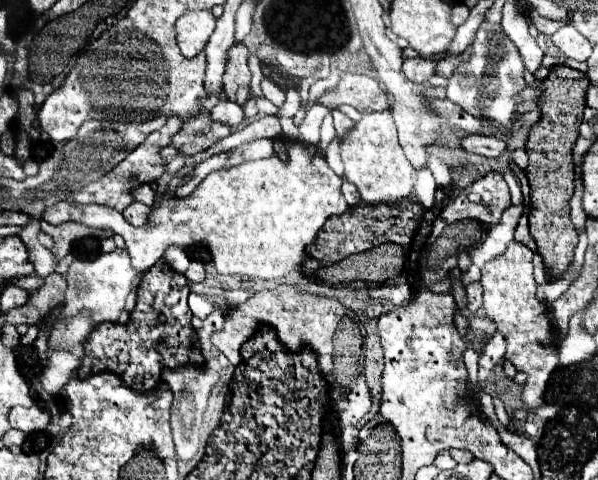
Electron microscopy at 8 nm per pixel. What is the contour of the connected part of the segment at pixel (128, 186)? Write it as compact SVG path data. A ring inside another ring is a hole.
M170 116L168 122L166 122L160 130L152 132L134 152L130 152L130 154L126 156L126 160L122 160L122 164L118 164L114 170L110 170L110 172L104 174L102 178L98 178L98 180L86 184L80 192L76 192L76 194L74 194L74 202L78 202L78 204L104 204L104 206L116 208L118 212L124 212L124 208L134 202L132 192L134 192L138 186L142 186L142 184L146 184L146 182L154 182L154 180L158 180L158 178L166 172L166 168L164 168L166 160L162 158L160 152L162 152L164 146L170 144L170 138L172 138L174 134L178 134L180 128L182 128L182 120L178 120L178 116Z

